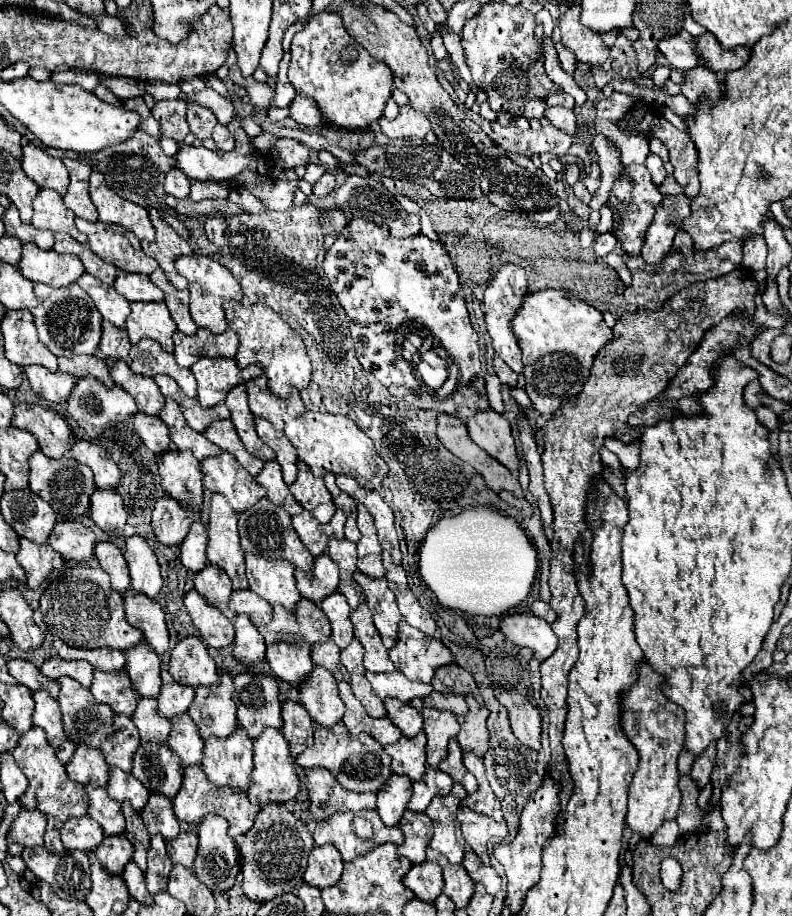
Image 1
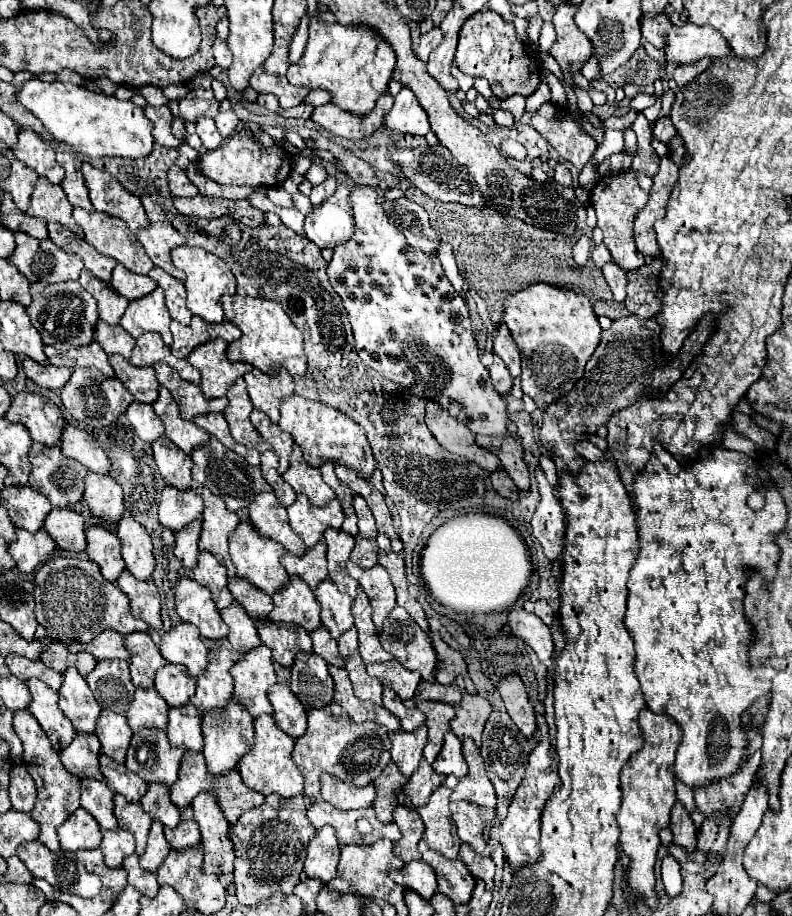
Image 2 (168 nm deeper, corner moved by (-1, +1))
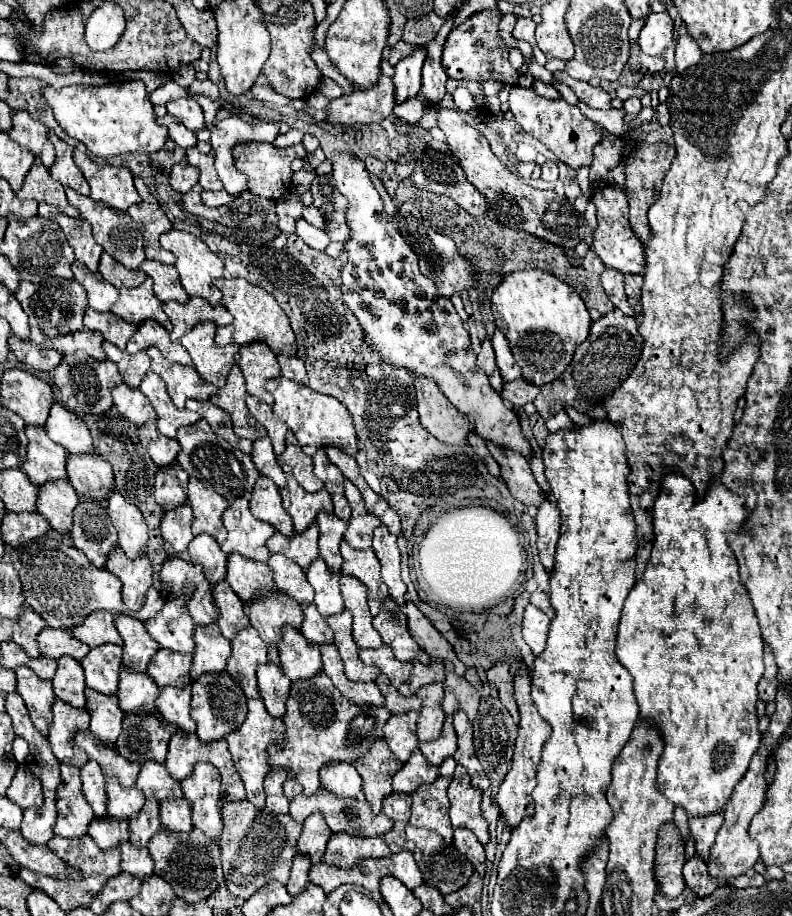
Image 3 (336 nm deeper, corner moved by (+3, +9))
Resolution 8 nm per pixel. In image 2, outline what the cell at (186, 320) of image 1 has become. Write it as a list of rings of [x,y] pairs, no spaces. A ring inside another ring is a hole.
[[[153,268],[149,272],[149,276],[165,290],[165,302],[167,302],[167,310],[169,310],[171,318],[175,322],[189,324],[191,312],[185,306],[185,286],[179,280],[175,280],[173,276],[165,274],[161,268]]]

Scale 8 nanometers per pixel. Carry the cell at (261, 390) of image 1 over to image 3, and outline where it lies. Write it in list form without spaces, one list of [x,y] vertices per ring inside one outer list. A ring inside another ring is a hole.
[[[245,344],[235,356],[235,364],[243,370],[247,392],[259,400],[273,404],[273,396],[265,390],[265,382],[273,376],[279,376],[279,364],[275,354],[267,344]]]

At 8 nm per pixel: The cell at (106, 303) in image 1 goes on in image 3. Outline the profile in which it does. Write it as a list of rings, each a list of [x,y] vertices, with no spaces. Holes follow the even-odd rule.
[[[73,262],[71,270],[73,278],[87,290],[89,306],[99,312],[109,312],[111,306],[117,302],[117,288],[101,278],[97,272],[89,272],[89,268],[85,268],[85,264],[81,262]]]

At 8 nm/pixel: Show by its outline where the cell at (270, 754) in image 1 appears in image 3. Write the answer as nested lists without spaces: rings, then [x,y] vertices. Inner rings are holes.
[[[253,698],[249,700],[249,714],[245,718],[245,722],[233,730],[227,736],[229,742],[229,752],[233,756],[235,768],[245,784],[245,792],[247,792],[247,800],[257,808],[263,810],[263,778],[265,774],[271,770],[267,764],[267,747],[270,743],[278,741],[280,744],[285,742],[285,728],[283,728],[283,720],[277,720],[273,716],[269,716],[265,704],[261,704],[261,698]]]

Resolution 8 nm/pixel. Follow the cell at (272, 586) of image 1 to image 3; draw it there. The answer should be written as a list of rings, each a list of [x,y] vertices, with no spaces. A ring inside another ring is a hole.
[[[239,496],[233,500],[223,512],[221,520],[229,532],[227,540],[221,544],[223,552],[239,552],[245,558],[267,562],[269,550],[265,546],[265,540],[275,534],[275,528],[251,514],[249,496]]]

